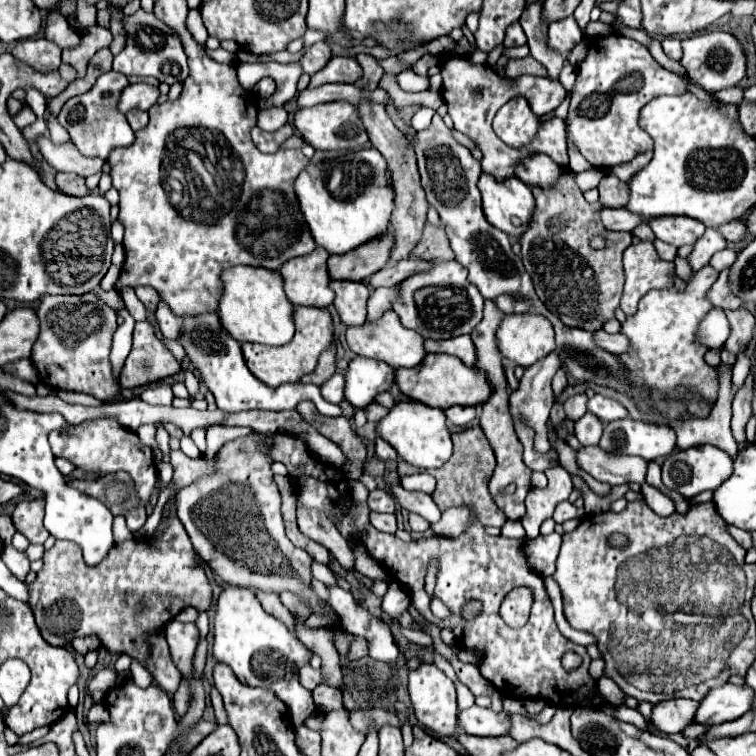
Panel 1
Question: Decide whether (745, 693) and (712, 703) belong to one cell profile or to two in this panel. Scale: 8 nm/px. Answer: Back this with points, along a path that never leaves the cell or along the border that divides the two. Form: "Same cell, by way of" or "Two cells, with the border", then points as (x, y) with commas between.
Same cell, by way of (713, 701)

